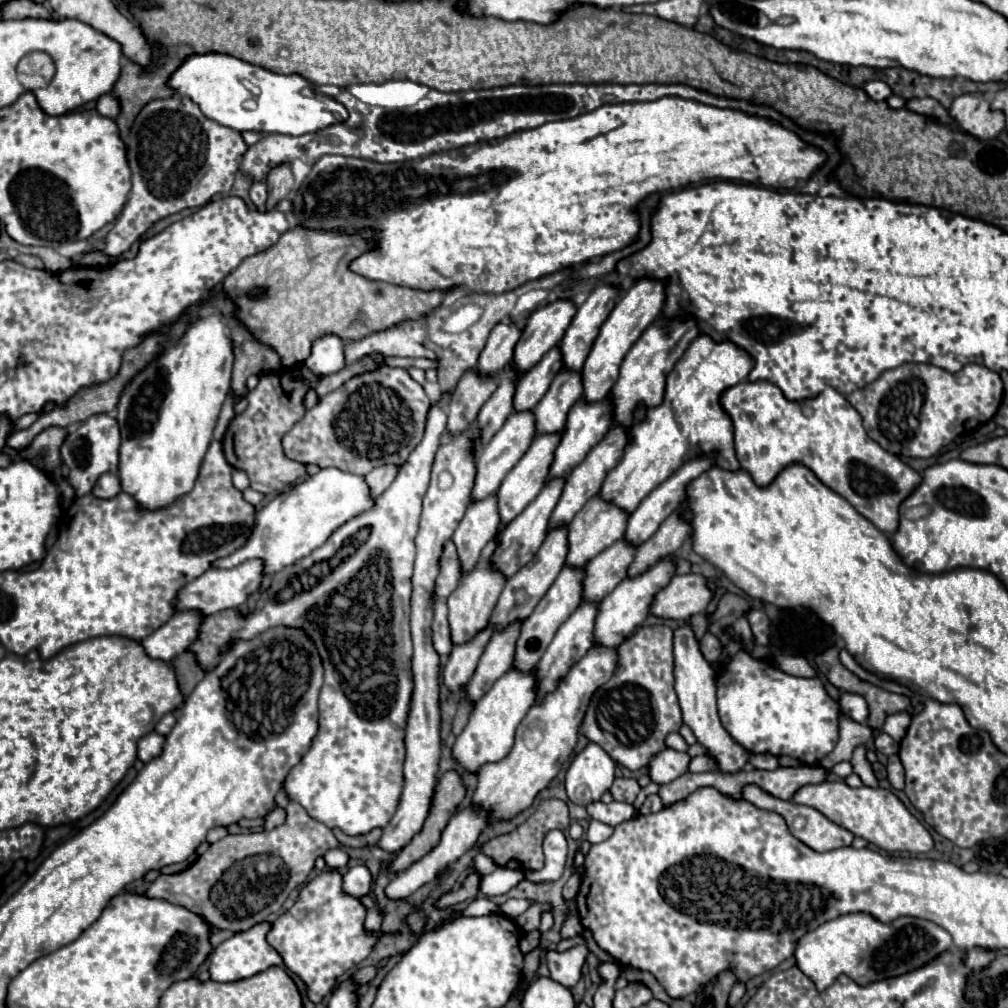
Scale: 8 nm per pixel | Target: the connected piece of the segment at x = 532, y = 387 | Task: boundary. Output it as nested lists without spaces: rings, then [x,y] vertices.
[[[554,347],[538,361],[538,365],[534,365],[518,381],[516,393],[514,393],[514,411],[516,413],[532,411],[532,407],[536,407],[536,403],[544,397],[544,393],[548,391],[552,379],[556,377],[556,373],[560,369],[562,369],[560,351],[558,351],[558,347]]]

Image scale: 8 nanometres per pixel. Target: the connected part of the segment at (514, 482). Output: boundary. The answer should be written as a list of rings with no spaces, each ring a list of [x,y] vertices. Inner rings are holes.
[[[544,435],[544,439],[534,439],[530,449],[524,453],[524,457],[504,477],[502,485],[496,491],[496,497],[498,497],[498,515],[500,515],[502,527],[506,527],[512,519],[516,519],[526,509],[526,505],[532,499],[536,499],[536,495],[542,491],[544,481],[548,477],[548,467],[552,463],[552,455],[554,455],[554,449],[556,449],[558,441],[560,441],[560,435]]]

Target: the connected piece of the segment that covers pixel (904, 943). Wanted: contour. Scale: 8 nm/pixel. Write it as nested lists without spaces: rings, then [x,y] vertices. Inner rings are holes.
[[[856,913],[842,915],[840,919],[822,923],[820,927],[808,931],[798,941],[794,959],[796,967],[816,985],[816,989],[824,991],[838,975],[848,975],[858,985],[866,987],[882,979],[912,973],[932,963],[938,955],[950,951],[952,947],[952,935],[932,921],[918,917],[898,917],[892,923],[880,923],[872,919],[872,915]]]

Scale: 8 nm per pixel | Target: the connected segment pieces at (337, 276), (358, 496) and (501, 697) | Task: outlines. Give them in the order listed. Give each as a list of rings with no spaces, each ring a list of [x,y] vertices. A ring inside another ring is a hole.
[[[296,227],[286,231],[268,251],[244,259],[234,273],[222,279],[220,291],[234,301],[238,319],[248,333],[262,345],[272,347],[286,369],[302,365],[312,353],[312,343],[320,337],[338,335],[346,341],[362,341],[372,333],[386,331],[402,325],[404,321],[416,321],[442,303],[446,295],[444,291],[412,291],[392,287],[390,283],[372,283],[368,279],[360,279],[360,275],[352,275],[352,271],[348,271],[348,259],[352,259],[352,255],[360,255],[360,251],[364,251],[364,243],[360,243],[360,239],[348,239],[348,235],[320,235],[320,231],[300,231],[300,227]]]
[[[336,467],[320,469],[314,477],[308,477],[306,481],[294,485],[290,491],[280,493],[268,505],[264,505],[256,513],[256,523],[248,541],[232,555],[214,561],[212,567],[232,569],[248,559],[262,559],[262,575],[278,573],[294,561],[310,555],[328,539],[336,527],[360,515],[360,511],[366,511],[372,507],[372,503],[374,501],[368,497],[368,487],[364,487],[362,477],[340,471]]]
[[[510,669],[504,673],[492,687],[486,691],[486,695],[476,703],[468,725],[464,731],[456,737],[456,743],[452,747],[452,759],[468,773],[478,773],[480,767],[488,763],[498,763],[508,755],[514,743],[514,731],[528,713],[528,707],[534,703],[534,671],[522,673],[516,669]]]

